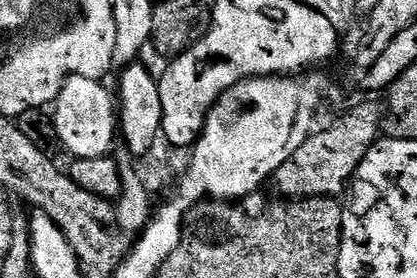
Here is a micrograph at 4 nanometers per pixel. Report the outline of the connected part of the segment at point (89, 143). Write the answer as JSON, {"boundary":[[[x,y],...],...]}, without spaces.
{"boundary":[[[71,76],[66,78],[57,97],[51,116],[61,140],[60,148],[66,149],[70,158],[104,157],[114,148],[113,136],[116,138],[119,133],[119,113],[115,108],[114,94],[110,90],[109,94],[103,86],[100,80]]]}

